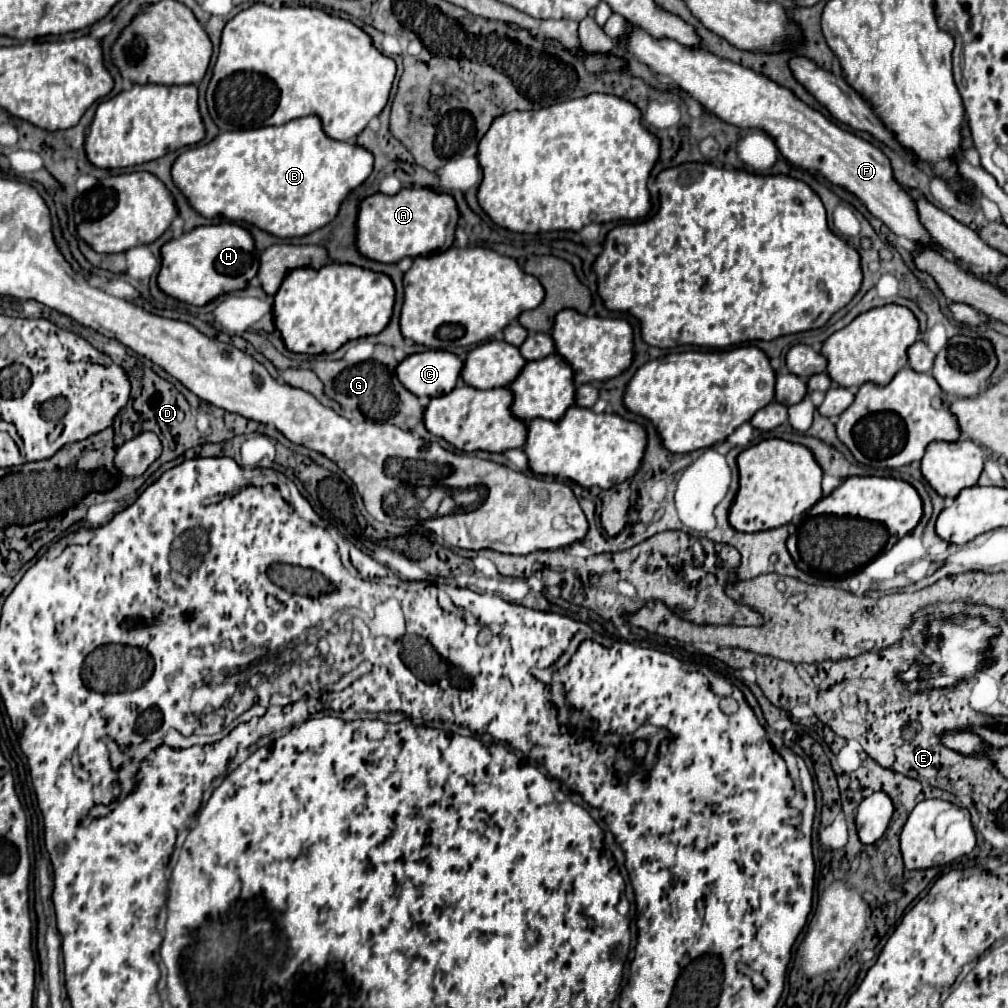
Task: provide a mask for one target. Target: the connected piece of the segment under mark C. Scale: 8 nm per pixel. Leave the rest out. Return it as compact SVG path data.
M424 351L402 359L396 367L400 383L416 397L438 397L456 387L462 361L448 351Z

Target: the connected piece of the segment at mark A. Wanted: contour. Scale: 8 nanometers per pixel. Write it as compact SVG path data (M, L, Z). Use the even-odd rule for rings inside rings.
M400 189L388 197L382 193L362 199L356 219L358 251L380 263L396 263L402 257L420 257L452 247L458 209L452 195L434 193L432 189Z

